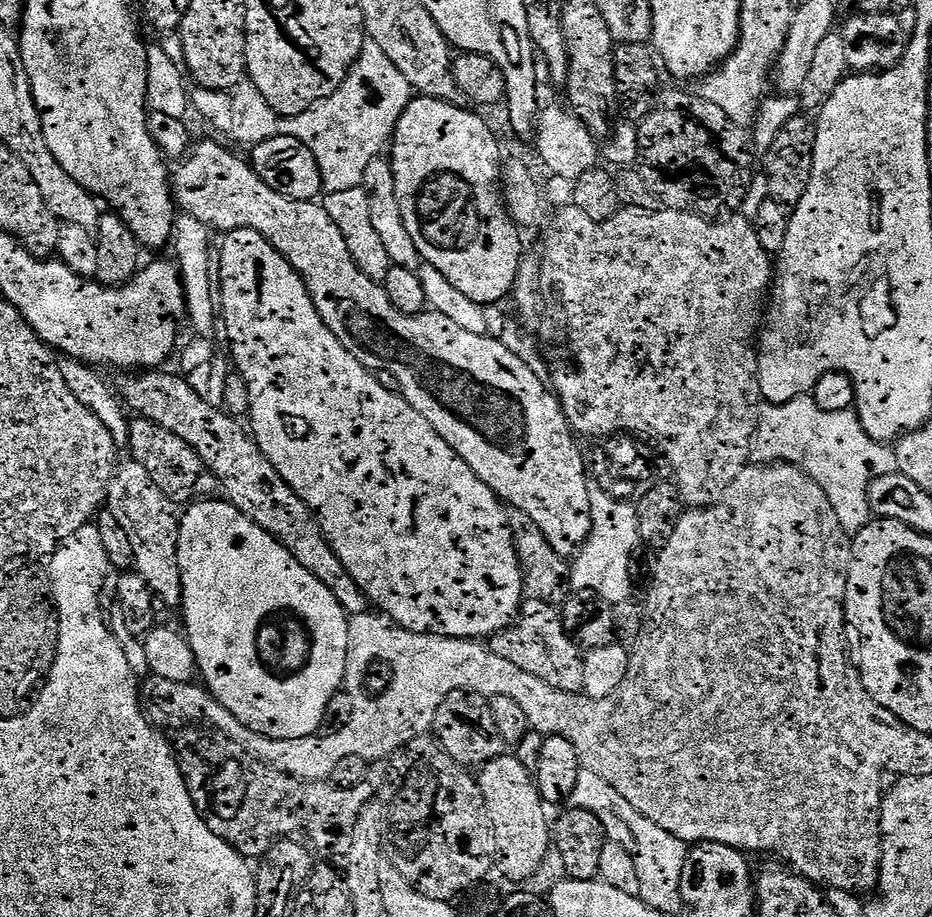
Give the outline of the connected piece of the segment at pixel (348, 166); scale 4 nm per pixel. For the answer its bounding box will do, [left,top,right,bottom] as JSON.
[282,37,409,193]

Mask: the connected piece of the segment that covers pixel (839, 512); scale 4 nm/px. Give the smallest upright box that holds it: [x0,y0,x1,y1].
[756,394,897,530]

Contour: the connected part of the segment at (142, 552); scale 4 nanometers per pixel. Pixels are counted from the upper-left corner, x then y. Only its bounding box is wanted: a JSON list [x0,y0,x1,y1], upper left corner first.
[106,458,182,605]

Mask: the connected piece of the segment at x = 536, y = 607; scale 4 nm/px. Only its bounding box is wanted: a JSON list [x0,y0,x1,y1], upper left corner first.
[490,598,584,692]

